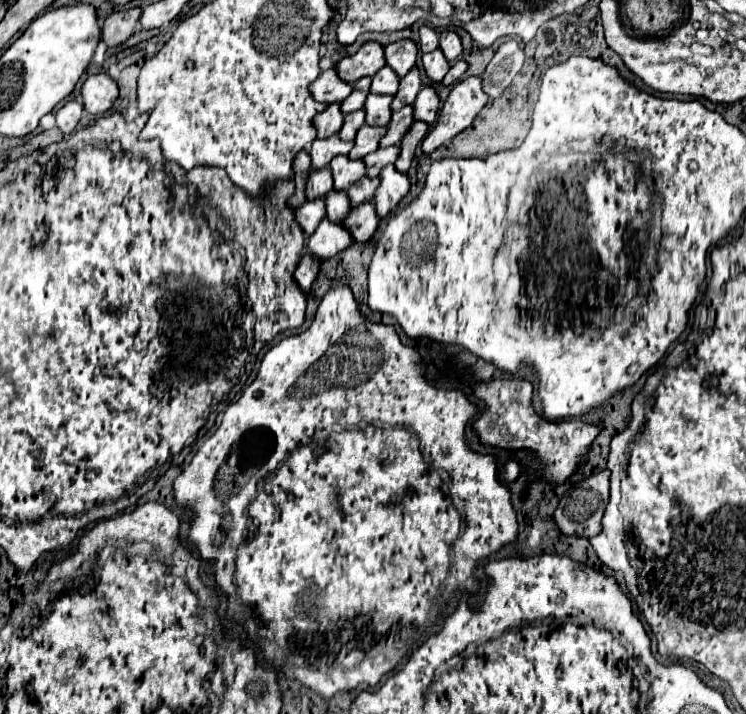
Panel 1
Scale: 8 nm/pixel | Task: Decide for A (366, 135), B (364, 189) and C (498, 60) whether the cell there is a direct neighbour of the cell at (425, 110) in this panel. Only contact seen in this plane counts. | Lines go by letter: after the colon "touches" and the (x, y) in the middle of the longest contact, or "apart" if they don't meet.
A: apart
B: apart
C: apart

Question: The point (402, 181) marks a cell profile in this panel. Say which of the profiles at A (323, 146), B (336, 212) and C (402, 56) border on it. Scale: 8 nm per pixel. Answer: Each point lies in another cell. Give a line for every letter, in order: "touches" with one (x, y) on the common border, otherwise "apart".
A: apart
B: apart
C: apart

